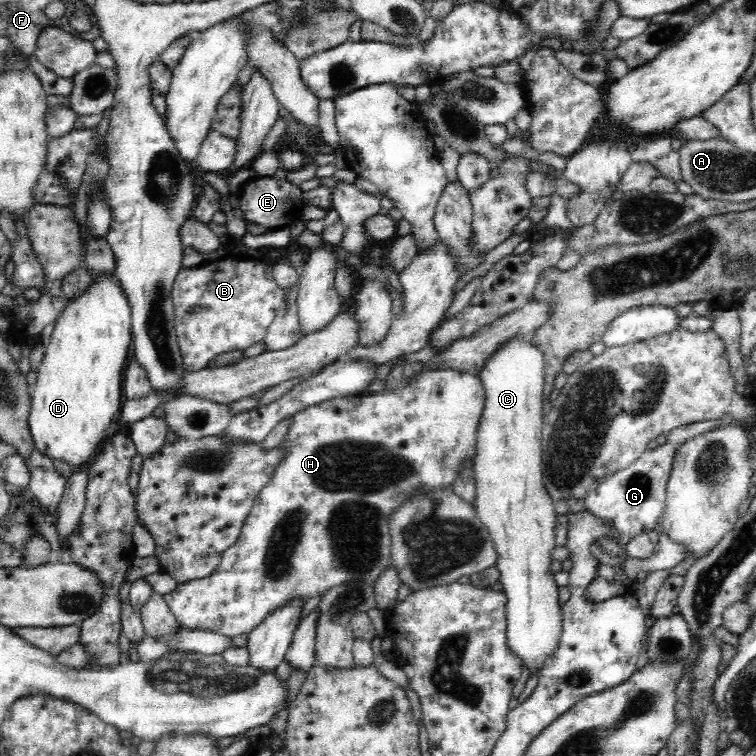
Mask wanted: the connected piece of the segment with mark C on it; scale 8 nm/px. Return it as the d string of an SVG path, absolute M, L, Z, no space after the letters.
M510 339L503 347L500 347L489 359L483 364L484 368L481 368L479 378L482 386L485 390L485 407L481 414L481 419L478 430L476 433L476 454L473 458L473 471L476 485L476 498L475 498L475 511L477 512L477 518L482 522L484 527L488 529L490 533L490 539L492 544L496 548L496 564L494 567L498 569L498 581L502 584L504 597L506 597L506 636L508 651L512 652L512 655L520 659L522 668L525 667L529 671L529 677L533 675L539 676L543 666L551 659L553 652L557 648L559 643L559 636L561 635L561 606L558 601L558 586L554 581L554 573L550 571L550 565L552 564L554 557L554 547L557 546L555 543L555 526L556 526L556 515L555 503L549 494L545 491L543 483L543 448L542 448L542 435L543 435L543 387L544 387L544 357L540 349L536 347L536 344L532 344L530 339Z

